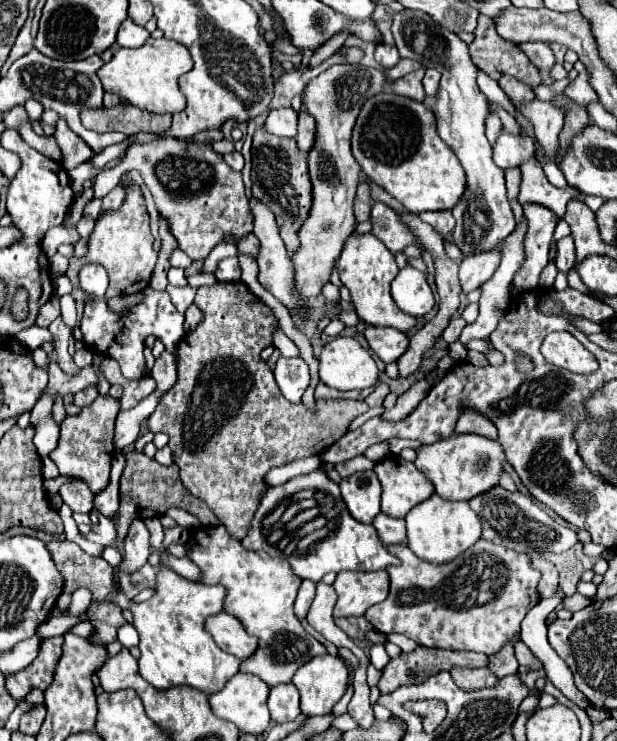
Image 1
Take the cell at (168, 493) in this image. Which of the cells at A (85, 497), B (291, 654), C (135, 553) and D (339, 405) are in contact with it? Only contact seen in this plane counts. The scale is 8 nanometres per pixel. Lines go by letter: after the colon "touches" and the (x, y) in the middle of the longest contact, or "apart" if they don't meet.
A: apart
B: touches (211, 526)
C: touches (130, 526)
D: touches (195, 495)

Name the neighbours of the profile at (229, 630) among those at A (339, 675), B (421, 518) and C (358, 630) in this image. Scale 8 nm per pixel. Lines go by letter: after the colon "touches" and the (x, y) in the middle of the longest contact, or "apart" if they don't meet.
A: apart
B: apart
C: apart

